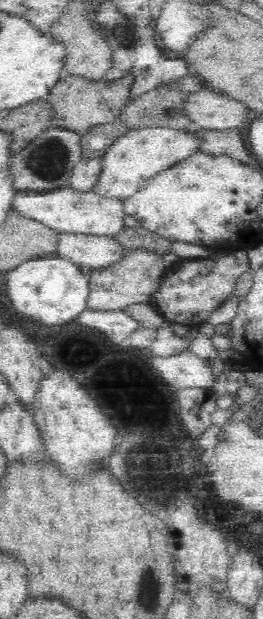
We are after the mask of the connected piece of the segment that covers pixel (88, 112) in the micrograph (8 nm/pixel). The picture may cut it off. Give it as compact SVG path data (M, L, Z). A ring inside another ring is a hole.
M64 72L63 77L46 97L55 108L53 125L82 136L96 125L118 123L121 121L123 109L126 109L131 101L133 85L135 85L134 74L123 74L121 78L111 80L105 77L103 80L91 82L91 79L81 78L81 75Z

